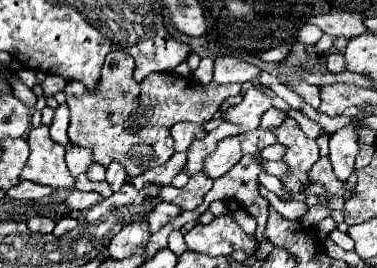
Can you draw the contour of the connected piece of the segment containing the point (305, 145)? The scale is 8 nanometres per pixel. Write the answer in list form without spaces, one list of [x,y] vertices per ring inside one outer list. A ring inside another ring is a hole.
[[[287,117],[277,129],[275,129],[275,135],[279,139],[279,143],[283,143],[287,147],[287,153],[285,153],[285,161],[289,163],[291,167],[291,173],[283,179],[285,187],[289,191],[301,191],[301,187],[305,183],[309,183],[307,179],[307,171],[311,169],[311,165],[319,159],[319,147],[313,139],[309,139],[299,123],[291,117]]]

